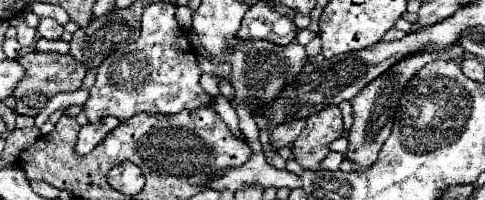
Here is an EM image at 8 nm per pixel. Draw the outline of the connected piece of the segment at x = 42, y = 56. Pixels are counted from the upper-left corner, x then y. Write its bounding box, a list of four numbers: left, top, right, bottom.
[16,51,86,115]

